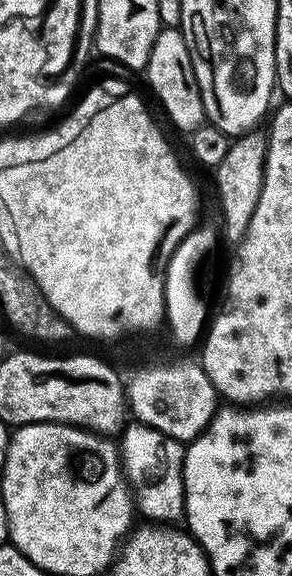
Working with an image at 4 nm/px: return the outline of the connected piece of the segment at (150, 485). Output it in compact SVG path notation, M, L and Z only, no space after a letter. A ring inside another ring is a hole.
M130 424L121 431L120 465L130 483L137 513L154 524L178 524L186 513L184 456L186 446L151 426Z

